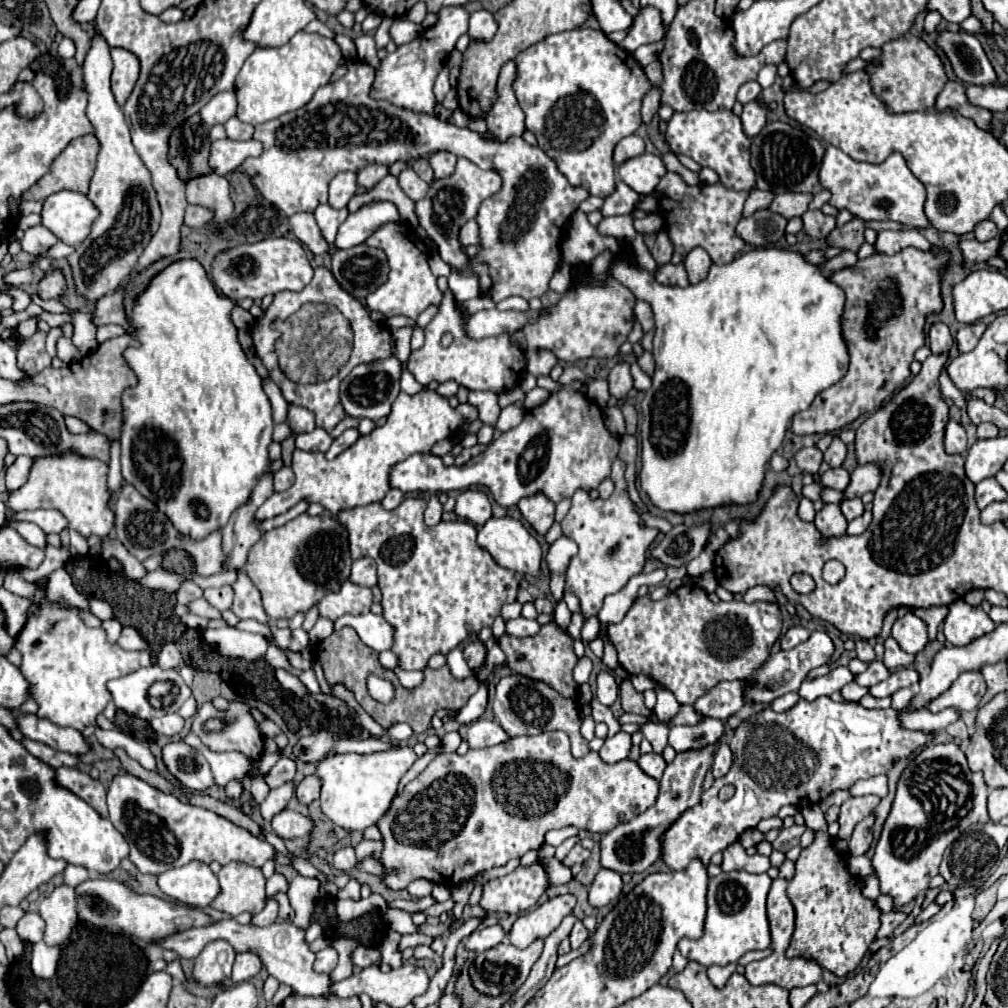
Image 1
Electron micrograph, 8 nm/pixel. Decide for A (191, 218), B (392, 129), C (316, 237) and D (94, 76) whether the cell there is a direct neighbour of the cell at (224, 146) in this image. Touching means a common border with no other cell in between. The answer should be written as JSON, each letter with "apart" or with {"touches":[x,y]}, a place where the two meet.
{"A":"apart","B":{"touches":[253,156]},"C":"apart","D":"apart"}

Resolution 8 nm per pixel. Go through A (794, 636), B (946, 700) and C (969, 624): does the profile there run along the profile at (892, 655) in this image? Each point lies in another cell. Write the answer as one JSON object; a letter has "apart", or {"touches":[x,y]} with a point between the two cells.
{"A":"apart","B":"apart","C":"apart"}

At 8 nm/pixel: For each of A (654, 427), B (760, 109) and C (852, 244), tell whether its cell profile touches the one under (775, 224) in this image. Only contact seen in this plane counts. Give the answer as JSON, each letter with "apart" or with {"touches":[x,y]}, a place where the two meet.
{"A":{"touches":[764,246]},"B":"apart","C":"apart"}

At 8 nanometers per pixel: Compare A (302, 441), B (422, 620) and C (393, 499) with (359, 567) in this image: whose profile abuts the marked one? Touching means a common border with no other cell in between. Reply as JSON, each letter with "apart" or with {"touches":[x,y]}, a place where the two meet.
{"A":"apart","B":{"touches":[375,563]},"C":"apart"}

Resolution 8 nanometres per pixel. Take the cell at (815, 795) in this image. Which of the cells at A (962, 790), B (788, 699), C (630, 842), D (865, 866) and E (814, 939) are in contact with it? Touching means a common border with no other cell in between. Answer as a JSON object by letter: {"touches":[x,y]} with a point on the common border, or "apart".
{"A":{"touches":[925,746]},"B":{"touches":[786,709]},"C":{"touches":[675,821]},"D":"apart","E":{"touches":[808,805]}}

